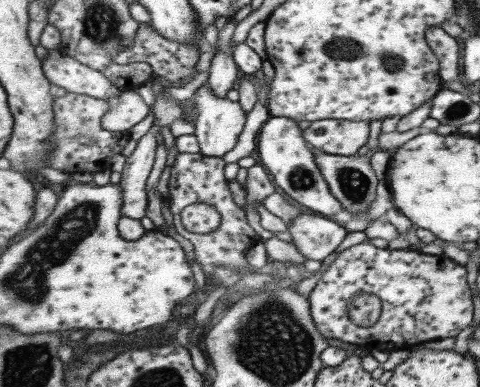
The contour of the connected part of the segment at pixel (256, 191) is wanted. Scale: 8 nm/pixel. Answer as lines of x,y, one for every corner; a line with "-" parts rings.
253,165
247,169
247,182
245,190
247,193
247,201
243,204
247,211
249,223
258,232
258,235
265,240
272,239
274,234
264,229
260,223
260,211
258,205
262,205
264,200
270,197
276,191
276,185
270,179
270,172
266,171
262,165

